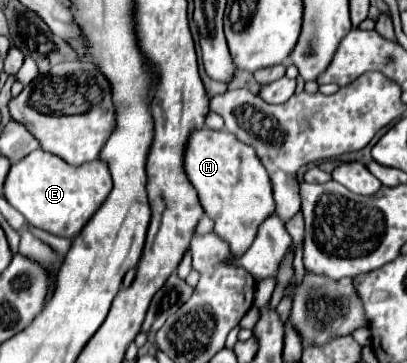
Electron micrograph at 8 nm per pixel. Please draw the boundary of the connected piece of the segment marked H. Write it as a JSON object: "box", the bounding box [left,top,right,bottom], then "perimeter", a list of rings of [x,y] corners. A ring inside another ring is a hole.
{"box":[184,129,274,259],"perimeter":[[[196,129],[190,133],[188,143],[184,147],[184,171],[190,183],[194,185],[198,199],[204,207],[204,213],[214,221],[214,233],[224,239],[230,247],[230,255],[234,259],[240,259],[248,247],[254,241],[258,225],[274,213],[274,199],[272,199],[272,185],[268,179],[268,173],[264,165],[260,163],[254,147],[240,143],[236,135],[224,133],[224,131],[206,131],[206,129]]]}

